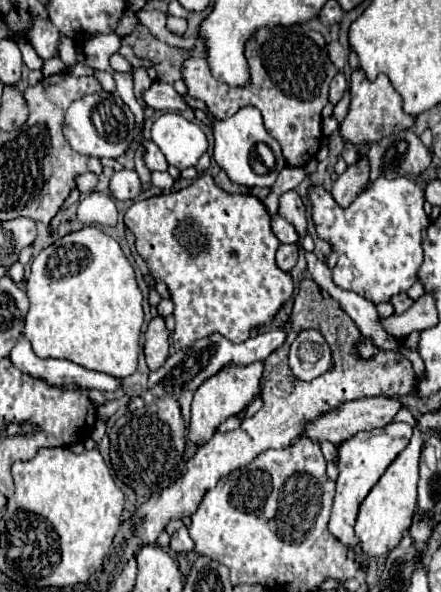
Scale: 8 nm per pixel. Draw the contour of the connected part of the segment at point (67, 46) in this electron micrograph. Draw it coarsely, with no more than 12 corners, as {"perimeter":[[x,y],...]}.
{"perimeter":[[70,39],[60,43],[64,65],[76,65],[76,45]]}

